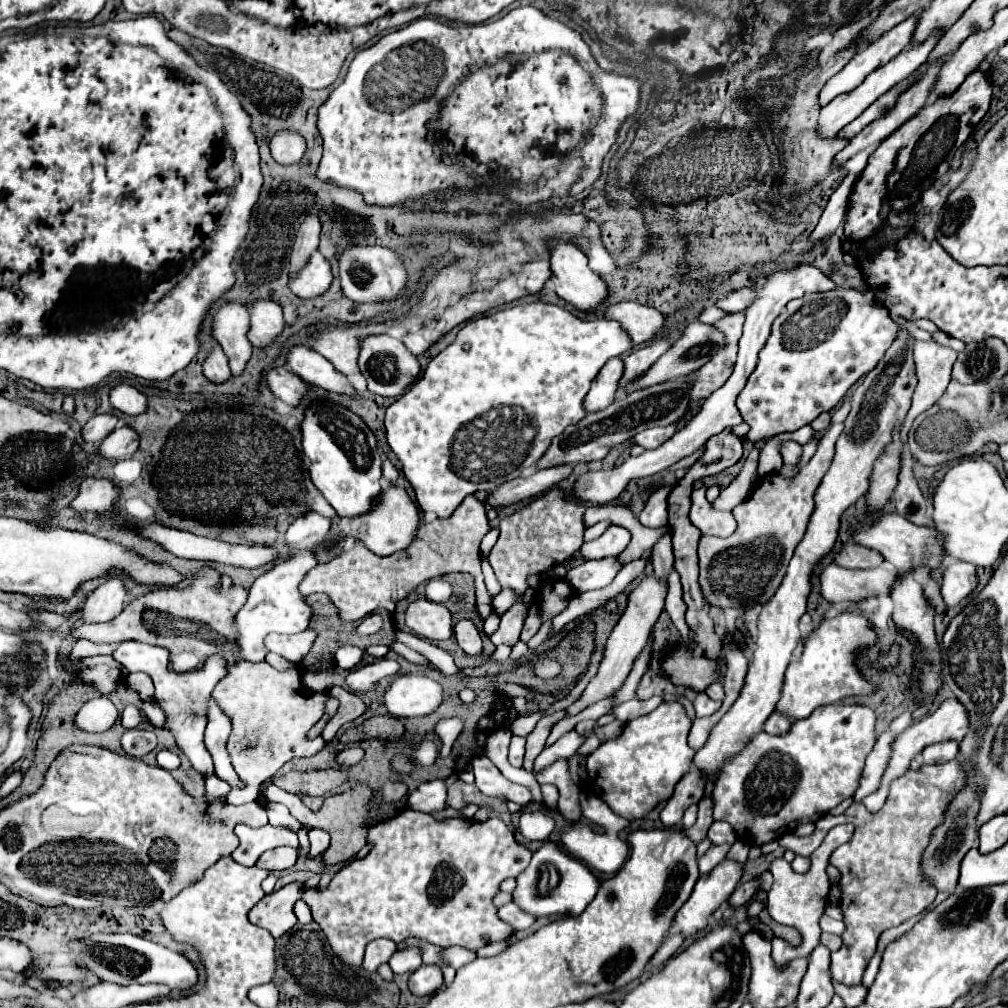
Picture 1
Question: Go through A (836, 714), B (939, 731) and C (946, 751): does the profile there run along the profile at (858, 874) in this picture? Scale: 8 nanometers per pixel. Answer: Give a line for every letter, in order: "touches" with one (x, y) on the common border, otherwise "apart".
A: touches (785, 834)
B: touches (886, 795)
C: touches (940, 762)

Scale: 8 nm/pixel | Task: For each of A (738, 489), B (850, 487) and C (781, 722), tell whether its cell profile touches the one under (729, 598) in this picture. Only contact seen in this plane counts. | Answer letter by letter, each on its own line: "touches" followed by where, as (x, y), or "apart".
A: touches (740, 502)
B: touches (811, 514)
C: apart

